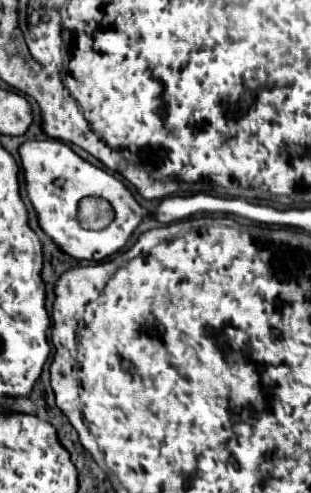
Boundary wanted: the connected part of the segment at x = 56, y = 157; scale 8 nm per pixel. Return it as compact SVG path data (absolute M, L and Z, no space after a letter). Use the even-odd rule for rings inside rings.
M27 140L19 146L19 158L25 176L27 196L37 212L39 226L43 232L57 244L59 250L77 260L105 260L119 252L131 232L141 224L149 214L129 192L129 188L119 182L115 176L107 174L103 168L89 164L79 158L65 142L61 140ZM83 196L101 196L113 204L115 220L103 232L83 230L77 222L77 204Z

